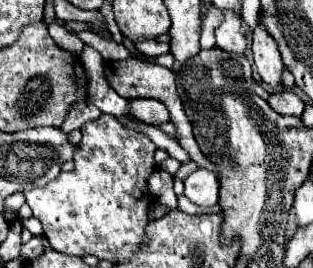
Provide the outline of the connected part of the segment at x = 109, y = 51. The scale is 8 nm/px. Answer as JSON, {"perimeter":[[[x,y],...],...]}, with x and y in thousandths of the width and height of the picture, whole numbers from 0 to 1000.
{"perimeter":[[[262,116],[243,131],[281,168],[316,190],[339,228],[377,228],[425,213],[422,198],[393,168],[364,149],[326,142],[291,116]]]}

